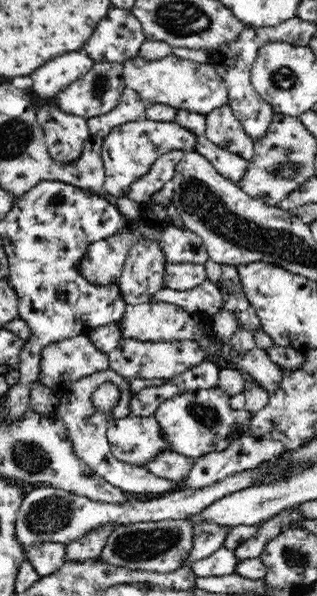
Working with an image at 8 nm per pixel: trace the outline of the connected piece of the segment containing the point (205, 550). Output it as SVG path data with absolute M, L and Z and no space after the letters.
M200 522L193 528L193 547L188 553L188 560L182 567L191 567L193 562L207 558L224 544L227 532L232 526L218 526L213 522Z

